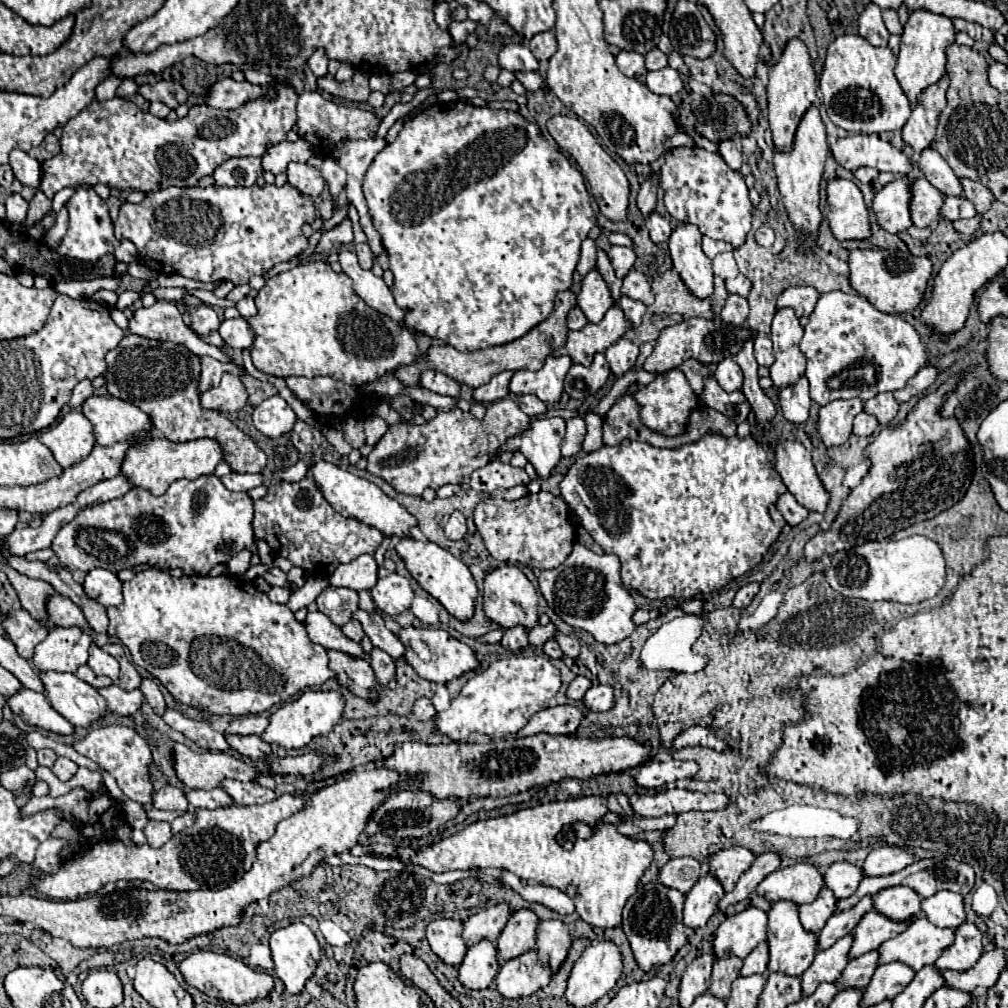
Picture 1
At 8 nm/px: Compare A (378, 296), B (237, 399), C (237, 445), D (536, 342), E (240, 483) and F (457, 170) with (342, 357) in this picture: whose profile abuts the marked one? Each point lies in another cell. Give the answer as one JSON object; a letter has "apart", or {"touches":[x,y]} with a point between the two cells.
{"A":{"touches":[367,304]},"B":"apart","C":"apart","D":{"touches":[406,364]},"E":"apart","F":{"touches":[410,329]}}

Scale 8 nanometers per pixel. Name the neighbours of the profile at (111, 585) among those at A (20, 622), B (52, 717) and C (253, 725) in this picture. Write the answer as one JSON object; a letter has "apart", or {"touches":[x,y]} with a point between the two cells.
{"A":"apart","B":"apart","C":"apart"}

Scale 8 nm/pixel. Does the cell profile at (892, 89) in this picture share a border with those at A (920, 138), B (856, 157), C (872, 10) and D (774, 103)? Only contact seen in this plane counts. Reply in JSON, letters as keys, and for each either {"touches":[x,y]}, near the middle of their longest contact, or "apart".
{"A":{"touches":[907,119]},"B":{"touches":[863,133]},"C":{"touches":[870,42]},"D":{"touches":[818,85]}}

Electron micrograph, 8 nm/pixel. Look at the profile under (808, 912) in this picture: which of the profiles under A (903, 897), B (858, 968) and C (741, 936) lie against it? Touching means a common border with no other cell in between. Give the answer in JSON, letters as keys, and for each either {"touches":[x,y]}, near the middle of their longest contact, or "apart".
{"A":"apart","B":"apart","C":"apart"}

